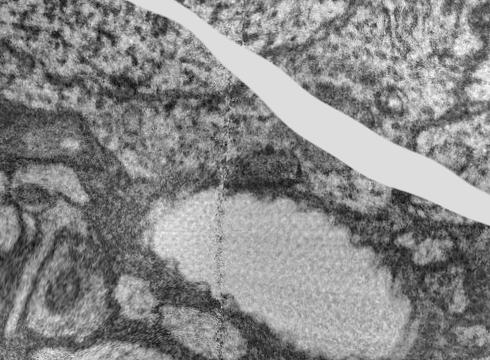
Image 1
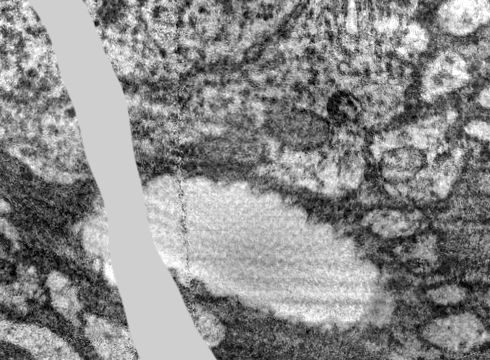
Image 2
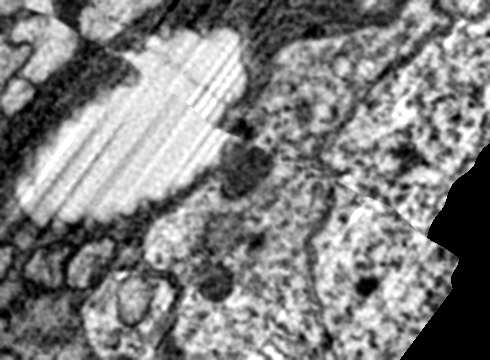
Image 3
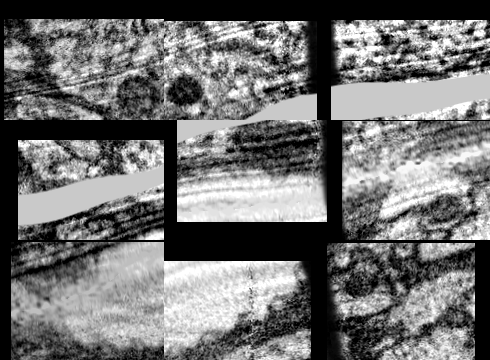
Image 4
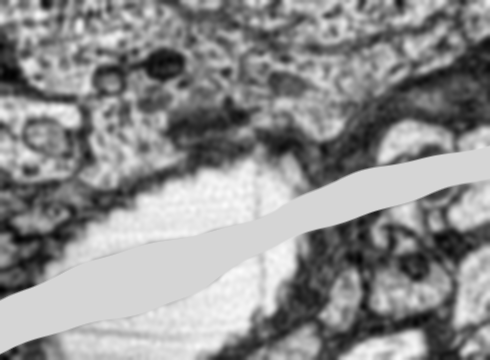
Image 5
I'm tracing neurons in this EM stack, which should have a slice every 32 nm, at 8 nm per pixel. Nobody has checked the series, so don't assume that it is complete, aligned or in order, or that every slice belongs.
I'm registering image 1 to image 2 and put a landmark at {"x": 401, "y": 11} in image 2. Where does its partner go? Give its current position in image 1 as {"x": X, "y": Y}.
{"x": 459, "y": 9}

